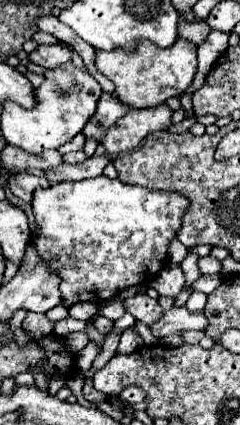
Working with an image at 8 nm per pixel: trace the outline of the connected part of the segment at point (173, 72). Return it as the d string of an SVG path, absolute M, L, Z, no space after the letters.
M178 38L170 48L158 48L150 40L142 40L134 52L122 52L122 48L96 52L96 68L116 84L116 98L120 102L130 108L156 108L192 84L196 74L196 46L186 38Z

